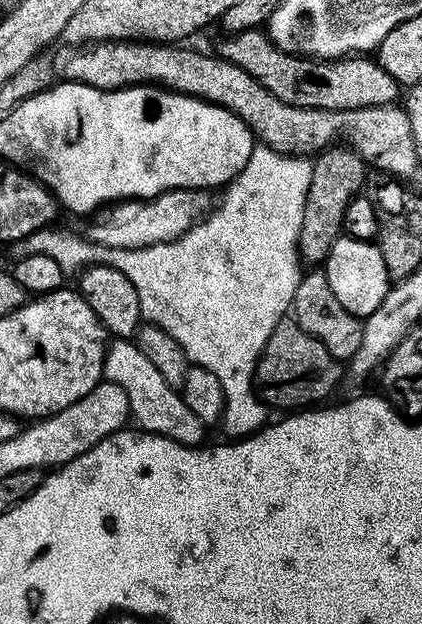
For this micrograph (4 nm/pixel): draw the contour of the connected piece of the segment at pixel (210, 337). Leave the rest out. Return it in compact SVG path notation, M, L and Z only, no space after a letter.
M257 144L241 173L231 179L222 191L223 199L220 202L218 199L214 209L177 240L126 250L109 248L92 242L86 236L78 238L75 234L48 228L28 236L25 246L30 253L53 256L67 276L78 275L89 266L112 266L125 272L133 288L137 288L143 318L165 328L165 332L181 344L194 365L204 366L217 376L217 380L221 380L221 388L225 392L221 419L224 432L231 434L227 436L246 436L262 430L268 421L267 406L255 395L255 366L259 363L259 352L265 348L276 324L290 311L291 301L297 292L301 277L299 233L310 183L311 162L306 157L279 154L268 146Z

